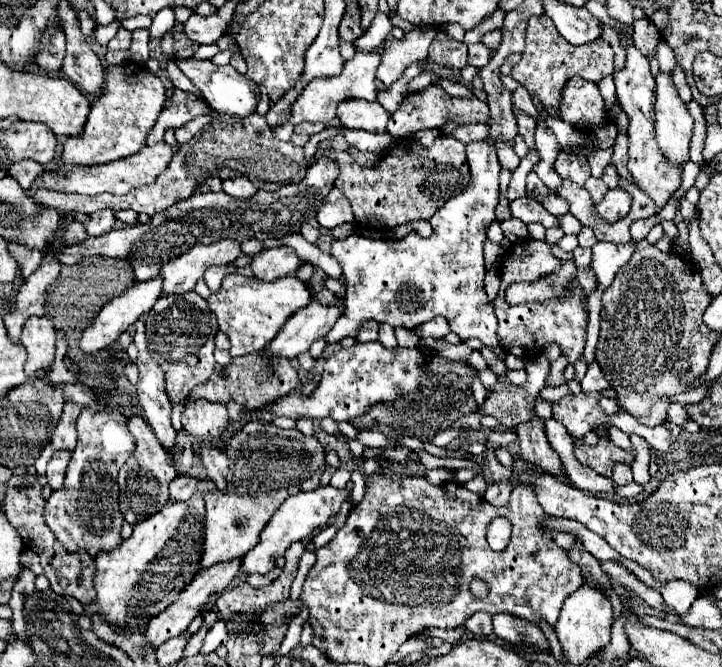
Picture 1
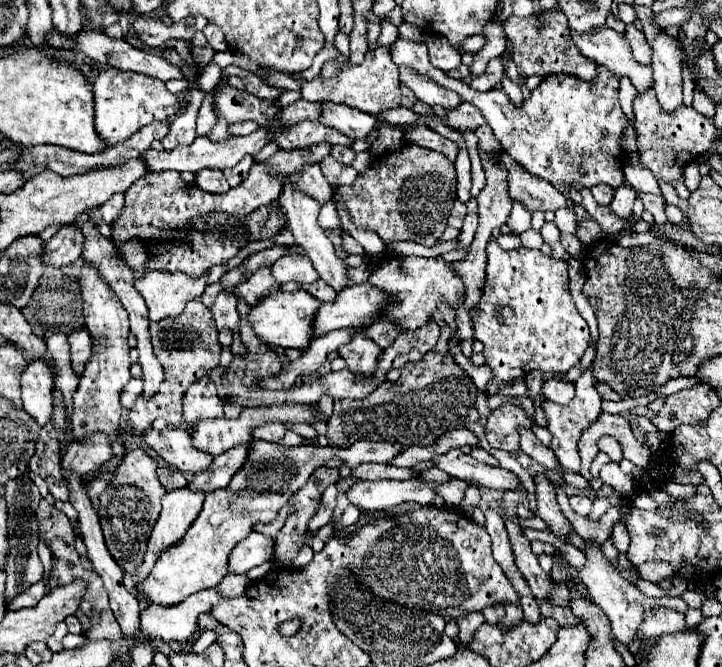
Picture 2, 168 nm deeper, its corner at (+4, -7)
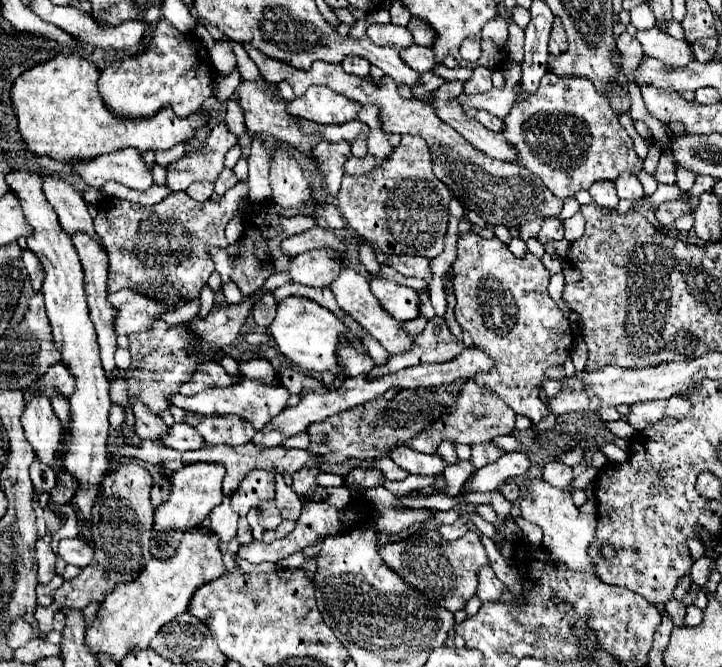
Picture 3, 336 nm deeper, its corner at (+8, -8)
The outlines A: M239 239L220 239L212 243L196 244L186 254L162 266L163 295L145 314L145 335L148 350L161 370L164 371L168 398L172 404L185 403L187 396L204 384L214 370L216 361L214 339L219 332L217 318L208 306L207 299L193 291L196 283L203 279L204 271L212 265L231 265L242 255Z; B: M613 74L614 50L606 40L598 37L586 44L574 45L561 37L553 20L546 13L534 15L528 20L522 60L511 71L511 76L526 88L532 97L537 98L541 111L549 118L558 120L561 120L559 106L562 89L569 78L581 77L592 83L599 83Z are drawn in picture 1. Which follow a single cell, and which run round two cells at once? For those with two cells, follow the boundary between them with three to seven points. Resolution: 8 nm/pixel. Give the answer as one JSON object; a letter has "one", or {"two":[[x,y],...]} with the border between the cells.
{"A":{"two":[[192,291],[177,293],[163,294]]},"B":"one"}

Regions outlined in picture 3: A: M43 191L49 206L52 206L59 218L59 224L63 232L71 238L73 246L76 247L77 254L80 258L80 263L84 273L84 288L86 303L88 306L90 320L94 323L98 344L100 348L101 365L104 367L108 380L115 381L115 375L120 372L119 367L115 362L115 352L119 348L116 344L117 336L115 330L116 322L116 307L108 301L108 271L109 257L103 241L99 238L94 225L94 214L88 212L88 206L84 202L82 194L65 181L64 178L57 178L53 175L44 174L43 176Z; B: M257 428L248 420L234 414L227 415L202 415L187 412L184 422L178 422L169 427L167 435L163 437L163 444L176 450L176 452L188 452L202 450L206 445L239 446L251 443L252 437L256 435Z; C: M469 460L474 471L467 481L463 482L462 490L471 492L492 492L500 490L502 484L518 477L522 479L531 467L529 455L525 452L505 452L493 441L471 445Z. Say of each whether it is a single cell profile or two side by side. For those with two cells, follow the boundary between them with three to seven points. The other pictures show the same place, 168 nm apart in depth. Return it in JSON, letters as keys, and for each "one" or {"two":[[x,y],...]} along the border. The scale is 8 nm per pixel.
{"A":{"two":[[71,239],[78,232],[84,233],[96,240],[98,245],[106,252]]},"B":{"two":[[184,421],[195,428],[205,445]]},"C":{"two":[[505,452],[494,461],[474,471]]}}

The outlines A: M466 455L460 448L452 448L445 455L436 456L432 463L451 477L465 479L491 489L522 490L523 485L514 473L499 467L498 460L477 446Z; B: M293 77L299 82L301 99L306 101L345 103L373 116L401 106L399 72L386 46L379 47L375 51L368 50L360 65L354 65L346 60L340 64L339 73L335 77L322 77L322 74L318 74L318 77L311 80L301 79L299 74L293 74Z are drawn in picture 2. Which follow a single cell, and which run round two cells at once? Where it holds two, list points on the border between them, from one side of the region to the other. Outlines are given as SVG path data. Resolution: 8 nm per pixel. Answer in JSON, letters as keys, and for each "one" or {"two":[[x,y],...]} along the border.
{"A":{"two":[[469,455],[486,464],[497,466]]},"B":"one"}

